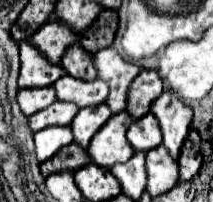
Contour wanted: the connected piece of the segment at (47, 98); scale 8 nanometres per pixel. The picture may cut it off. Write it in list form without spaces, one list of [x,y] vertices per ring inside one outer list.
[[[43,87],[43,91],[19,91],[17,93],[17,103],[21,107],[21,113],[25,117],[31,117],[33,113],[49,107],[55,103],[55,89],[53,87]]]

